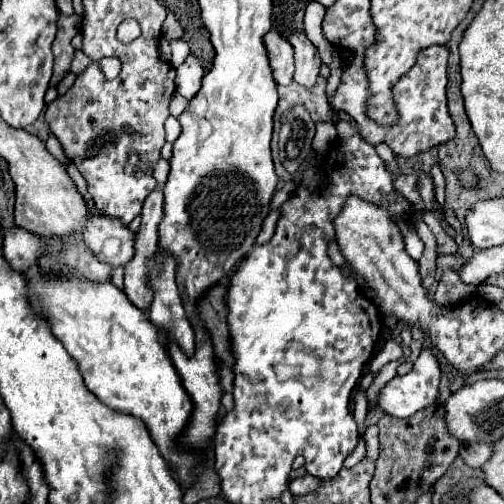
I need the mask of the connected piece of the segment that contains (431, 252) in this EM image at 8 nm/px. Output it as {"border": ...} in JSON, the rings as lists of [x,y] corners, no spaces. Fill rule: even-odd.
{"border":[[[427,225],[417,229],[417,233],[419,233],[421,241],[425,243],[423,257],[419,259],[419,271],[421,271],[421,277],[423,277],[423,285],[431,287],[435,283],[435,271],[437,271],[437,267],[435,267],[435,257],[437,257],[435,255],[435,247],[437,247],[437,243],[435,243],[435,237],[429,231]]]}

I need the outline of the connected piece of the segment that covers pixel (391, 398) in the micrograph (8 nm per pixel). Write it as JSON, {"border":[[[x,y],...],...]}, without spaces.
{"border":[[[423,349],[413,369],[403,377],[393,377],[379,393],[379,407],[395,417],[411,417],[419,409],[435,405],[439,399],[441,369],[435,355]]]}

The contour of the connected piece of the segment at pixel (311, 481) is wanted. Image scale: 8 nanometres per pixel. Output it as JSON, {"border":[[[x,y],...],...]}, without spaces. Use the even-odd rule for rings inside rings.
{"border":[[[303,475],[299,479],[295,479],[291,483],[291,493],[293,495],[307,495],[307,493],[313,493],[321,487],[321,483],[325,483],[325,479],[319,479],[319,477],[313,477],[313,475]]]}

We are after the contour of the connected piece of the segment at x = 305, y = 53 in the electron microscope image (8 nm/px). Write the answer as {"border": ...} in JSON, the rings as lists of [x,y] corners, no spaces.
{"border":[[[305,31],[291,33],[289,43],[295,49],[295,81],[305,87],[313,87],[321,67],[321,57],[317,47],[309,41]]]}

